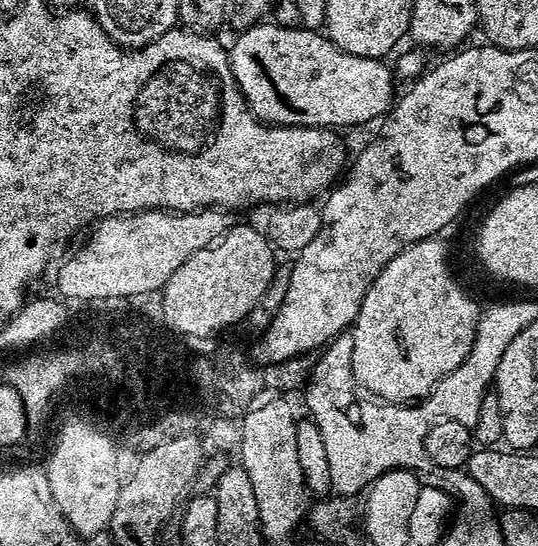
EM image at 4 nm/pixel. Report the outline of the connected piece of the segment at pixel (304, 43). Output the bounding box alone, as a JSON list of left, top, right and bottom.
[228,22,396,130]

